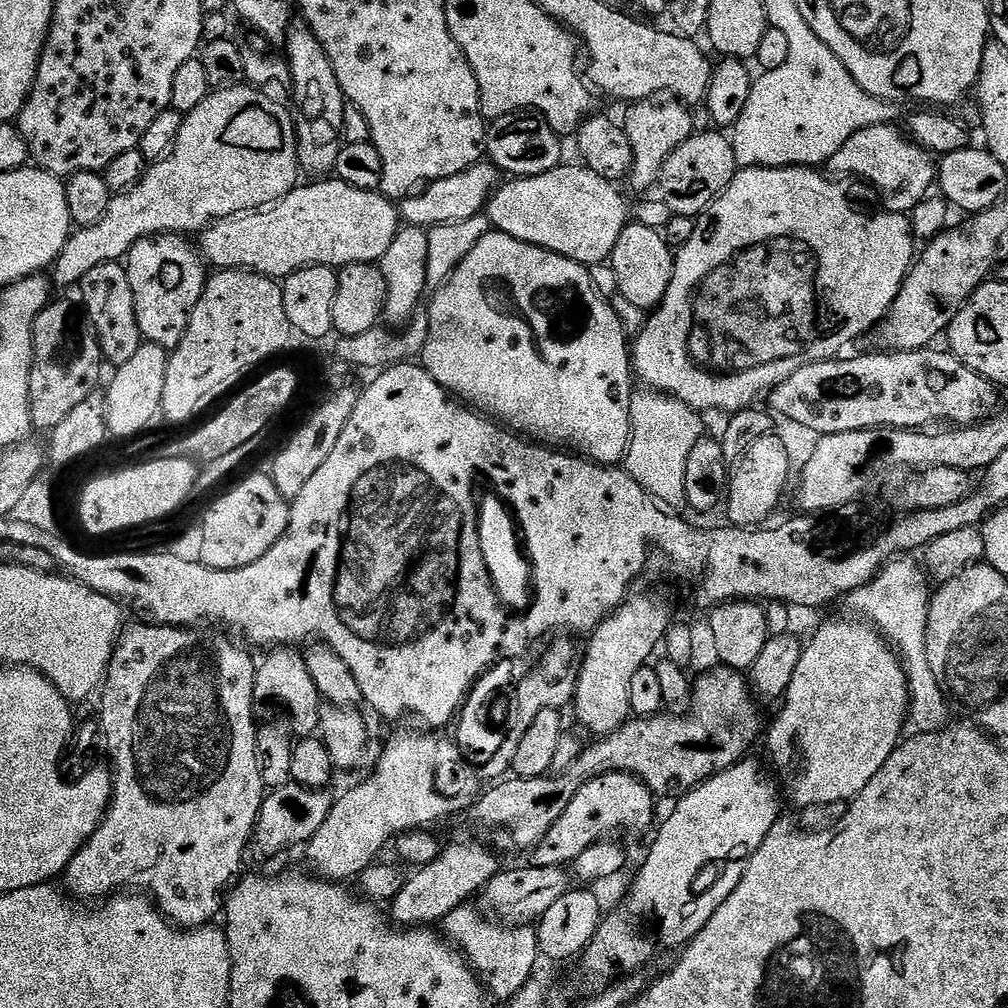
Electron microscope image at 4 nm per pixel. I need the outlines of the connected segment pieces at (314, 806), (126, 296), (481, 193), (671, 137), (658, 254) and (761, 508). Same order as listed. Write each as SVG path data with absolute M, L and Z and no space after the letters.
M295 782L271 789L260 807L260 817L256 820L254 833L254 848L261 852L261 857L296 850L299 844L300 847L307 845L314 834L318 834L322 822L326 822L330 814L334 803L334 796L330 793L331 791L318 788L304 788Z
M123 263L103 264L94 266L90 274L80 279L78 291L84 301L82 307L92 320L96 328L96 337L100 340L100 355L112 366L119 366L130 362L135 352L141 346L142 337L138 318L134 310L134 290L130 290L128 269Z
M491 162L475 164L462 170L462 174L450 174L450 178L433 180L415 194L409 194L399 201L400 219L405 225L425 230L439 224L466 222L466 218L479 216L487 209L488 201L491 200L501 180L501 173Z
M660 102L633 103L629 107L632 109L622 119L626 138L630 138L630 150L634 150L630 181L632 180L632 188L636 192L644 192L647 188L655 189L666 158L670 158L670 154L674 154L674 150L678 150L678 146L682 146L682 142L686 142L694 134L692 116L688 113L691 111L683 103L656 103Z
M629 222L622 230L622 234L614 246L610 257L611 264L612 276L616 279L615 291L619 296L626 298L626 302L634 302L634 306L645 310L654 310L660 305L662 298L666 298L666 290L670 290L670 278L674 274L676 257L674 255L673 245L669 244L667 239L665 239L661 229L651 228L639 222Z
M779 434L758 438L758 442L751 444L743 458L731 469L726 497L727 523L734 528L755 529L771 521L768 519L775 514L784 496L784 487L788 484L791 472L792 460L788 457L788 448L783 438Z

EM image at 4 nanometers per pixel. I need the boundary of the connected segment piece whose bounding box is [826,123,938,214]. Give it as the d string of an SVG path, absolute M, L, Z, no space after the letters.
M891 123L858 130L858 134L854 134L854 138L845 142L842 150L828 160L826 168L829 173L837 172L832 173L837 177L857 176L860 180L869 180L884 199L884 212L910 214L922 201L929 199L931 192L928 191L934 188L938 180L938 164L933 153L913 144L896 127L895 123Z

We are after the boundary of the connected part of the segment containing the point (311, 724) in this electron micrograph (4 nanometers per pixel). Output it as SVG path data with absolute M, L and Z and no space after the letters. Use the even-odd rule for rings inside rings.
M277 646L265 656L268 657L259 661L256 670L252 699L255 715L264 722L283 722L297 737L315 737L320 726L322 701L314 678L310 678L310 670L306 670L303 655L295 647Z

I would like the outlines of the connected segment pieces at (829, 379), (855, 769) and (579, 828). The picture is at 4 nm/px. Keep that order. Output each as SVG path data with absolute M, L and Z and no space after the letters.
M929 346L919 348L917 352L880 350L877 356L852 356L849 360L833 358L807 364L768 393L767 407L777 417L785 416L790 423L816 432L817 437L867 428L924 430L929 427L927 424L936 424L939 420L945 420L945 425L948 426L967 426L989 419L1001 403L997 385L970 370L970 366L953 356L951 351L935 352L934 349L935 347Z
M851 618L852 620L828 620L816 633L813 634L809 640L803 645L800 657L798 658L798 666L794 669L794 678L790 678L790 686L788 687L788 693L784 695L782 703L779 705L780 713L776 716L776 721L772 725L768 724L766 728L766 738L768 736L768 756L772 759L772 764L776 768L788 768L792 764L792 759L795 758L796 752L800 755L800 769L796 772L796 781L792 784L792 796L796 799L796 804L800 808L812 808L815 804L840 804L843 805L845 802L851 802L855 800L856 796L862 791L866 790L866 786L870 782L870 778L874 778L874 774L878 774L878 770L882 770L882 766L886 766L886 758L890 758L890 754L896 748L897 744L901 743L902 735L900 731L903 730L904 724L906 728L906 721L910 716L910 701L908 698L908 679L904 673L904 665L900 663L900 657L896 655L891 644L867 622L861 622L859 619Z
M611 772L586 782L586 786L582 786L582 790L574 794L574 802L566 806L566 814L562 814L562 818L558 818L558 822L550 826L546 838L542 838L542 842L538 842L538 846L532 849L531 867L563 868L571 865L578 858L578 854L582 854L582 850L616 834L612 832L644 832L648 827L651 829L655 803L657 801L652 791L627 772Z

